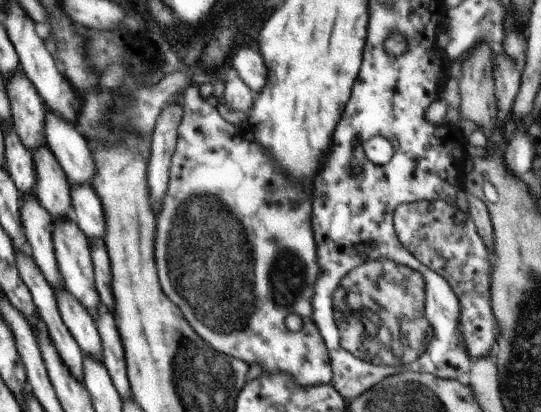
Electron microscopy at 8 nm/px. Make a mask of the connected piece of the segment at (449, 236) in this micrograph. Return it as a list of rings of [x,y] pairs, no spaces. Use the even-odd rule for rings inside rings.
[[[444,200],[403,203],[394,212],[392,224],[398,240],[419,262],[444,277],[461,306],[458,329],[467,356],[478,359],[494,354],[497,326],[490,305],[488,250],[469,216]]]

